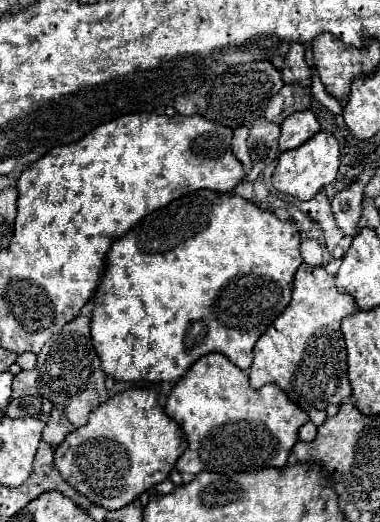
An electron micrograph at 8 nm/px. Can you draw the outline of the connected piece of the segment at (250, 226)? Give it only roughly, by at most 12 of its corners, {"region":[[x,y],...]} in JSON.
{"region":[[189,193],[117,239],[91,339],[115,381],[249,369],[299,227]]}

